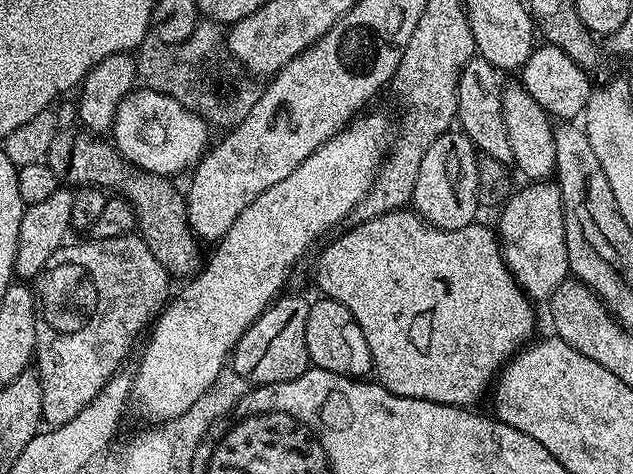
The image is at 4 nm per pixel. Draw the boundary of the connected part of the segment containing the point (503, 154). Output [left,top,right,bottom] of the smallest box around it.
[456,55,513,165]

